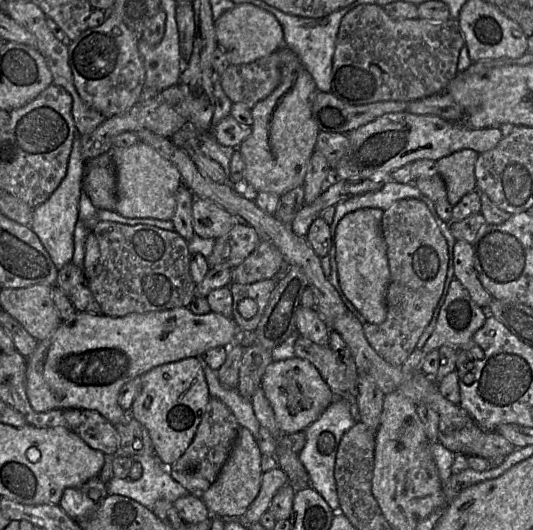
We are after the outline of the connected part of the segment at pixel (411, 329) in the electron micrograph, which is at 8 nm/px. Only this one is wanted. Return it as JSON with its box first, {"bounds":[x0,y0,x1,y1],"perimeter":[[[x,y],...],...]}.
{"bounds":[363,198,448,367],"perimeter":[[[407,198],[384,211],[381,231],[387,246],[390,281],[386,293],[387,316],[381,324],[363,324],[364,335],[387,363],[401,367],[431,321],[441,297],[448,268],[447,242],[425,203]]]}

